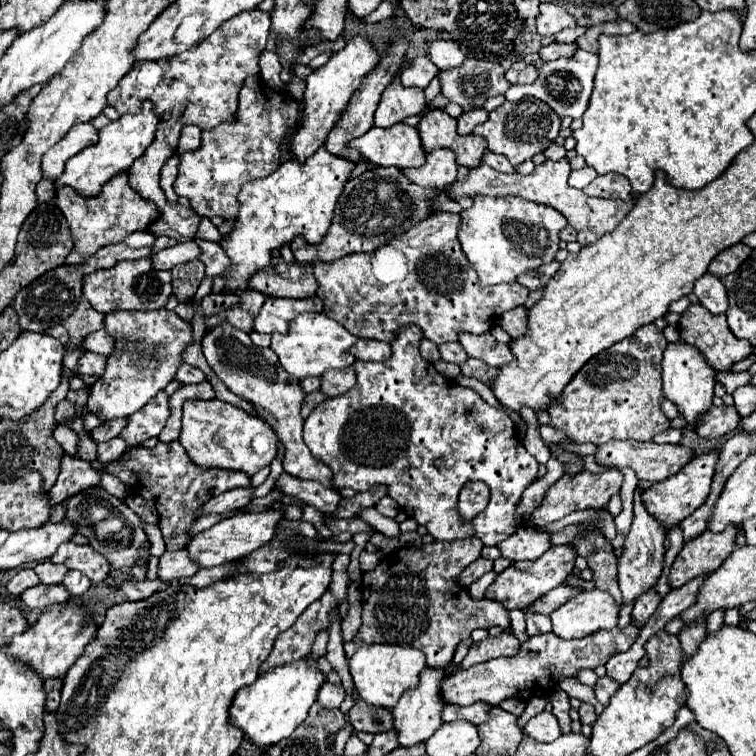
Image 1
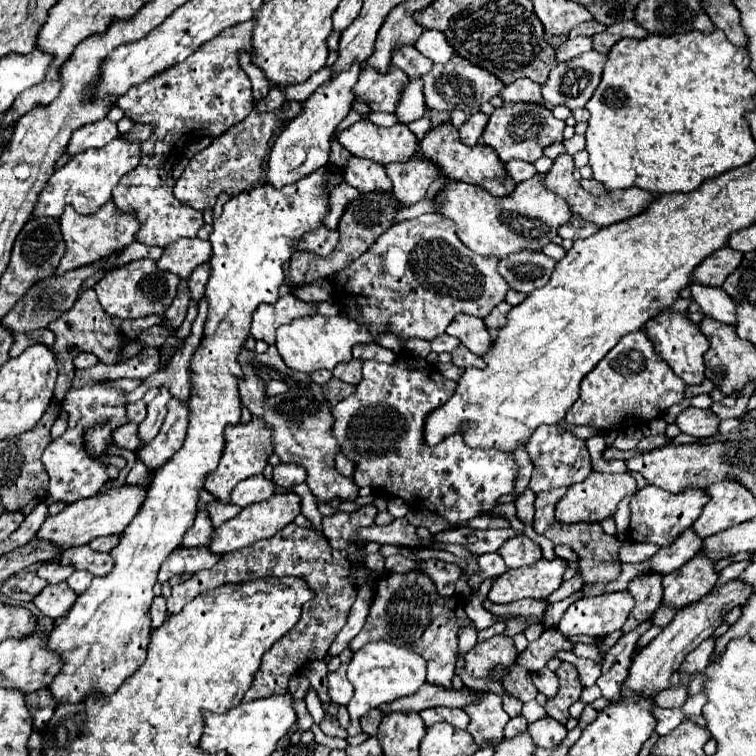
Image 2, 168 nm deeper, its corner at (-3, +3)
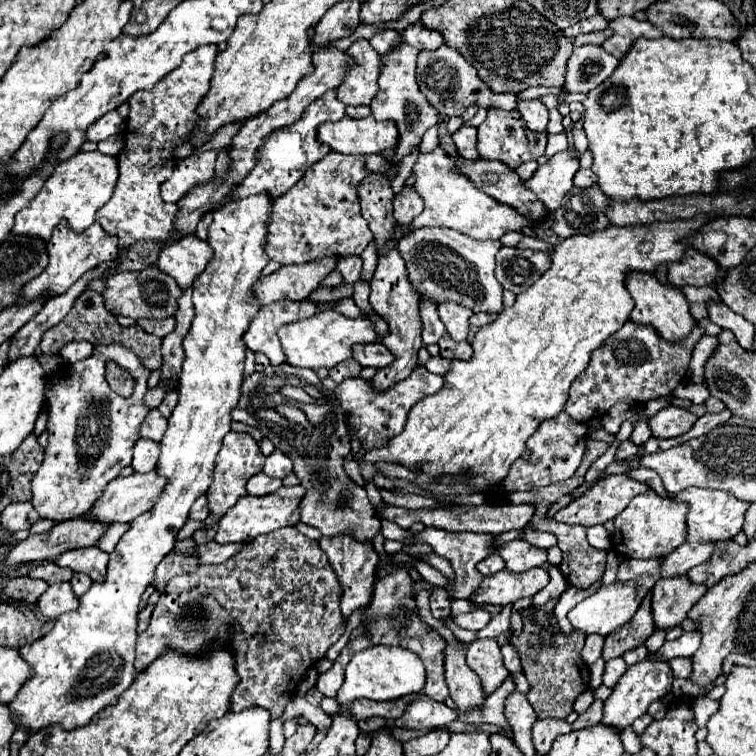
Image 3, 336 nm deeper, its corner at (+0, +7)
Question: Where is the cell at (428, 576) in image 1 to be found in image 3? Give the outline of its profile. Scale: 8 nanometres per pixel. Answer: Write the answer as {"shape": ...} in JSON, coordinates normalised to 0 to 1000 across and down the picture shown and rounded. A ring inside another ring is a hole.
{"shape":[[[522,753],[496,771],[493,795],[483,808],[483,819],[488,819],[485,837],[499,851],[525,853],[525,856],[536,856],[536,858],[546,861],[560,874],[560,880],[565,885],[565,903],[562,903],[560,917],[565,922],[586,930],[594,922],[594,911],[591,911],[589,896],[586,896],[586,890],[589,890],[589,885],[586,885],[589,848],[578,835],[573,835],[567,827],[562,827],[554,819],[552,803],[549,803],[549,790],[544,787],[544,782],[546,782],[544,774],[546,774],[546,766],[541,763],[541,758],[536,753]]]}

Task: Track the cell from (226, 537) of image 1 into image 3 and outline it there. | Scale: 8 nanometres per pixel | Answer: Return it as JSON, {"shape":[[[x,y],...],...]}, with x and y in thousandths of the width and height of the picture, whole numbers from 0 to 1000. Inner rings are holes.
{"shape":[[[390,642],[390,644],[372,644],[364,652],[348,655],[348,657],[332,657],[332,655],[319,657],[319,663],[311,665],[306,671],[306,676],[300,676],[300,681],[290,689],[284,716],[292,721],[335,716],[340,708],[358,705],[358,702],[380,697],[380,694],[393,694],[396,692],[396,665],[398,665],[401,655],[403,655],[403,647],[398,642]]]}

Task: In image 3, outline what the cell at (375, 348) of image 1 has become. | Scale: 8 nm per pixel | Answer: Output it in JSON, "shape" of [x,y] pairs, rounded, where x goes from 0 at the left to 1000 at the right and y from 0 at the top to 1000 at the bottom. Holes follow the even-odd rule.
{"shape":[[[488,454],[488,456],[470,456],[467,475],[478,485],[512,485],[520,478],[517,464],[504,454]]]}

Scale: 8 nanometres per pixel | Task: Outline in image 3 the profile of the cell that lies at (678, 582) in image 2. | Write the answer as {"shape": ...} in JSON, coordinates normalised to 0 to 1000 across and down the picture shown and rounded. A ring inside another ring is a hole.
{"shape":[[[909,763],[872,769],[872,774],[861,782],[861,811],[866,829],[882,835],[898,827],[933,782],[935,779],[930,779],[930,774],[914,774]]]}

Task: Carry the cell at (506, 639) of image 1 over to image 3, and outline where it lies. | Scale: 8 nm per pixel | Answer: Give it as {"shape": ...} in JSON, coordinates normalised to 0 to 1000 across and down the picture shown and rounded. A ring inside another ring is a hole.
{"shape":[[[655,845],[626,848],[618,858],[618,880],[634,893],[642,919],[649,919],[673,896]]]}

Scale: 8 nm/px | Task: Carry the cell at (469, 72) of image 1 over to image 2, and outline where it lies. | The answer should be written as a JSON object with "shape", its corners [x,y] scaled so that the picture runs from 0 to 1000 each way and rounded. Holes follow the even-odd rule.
{"shape":[[[601,73],[593,83],[587,86],[574,86],[569,97],[563,97],[563,102],[558,102],[561,107],[561,128],[563,128],[563,139],[569,144],[577,147],[601,147],[601,144],[611,144],[619,152],[627,152],[635,147],[635,139],[648,134],[653,126],[659,126],[667,115],[667,110],[653,102],[651,97],[646,97],[643,91],[624,86],[622,81],[616,81],[614,75]]]}

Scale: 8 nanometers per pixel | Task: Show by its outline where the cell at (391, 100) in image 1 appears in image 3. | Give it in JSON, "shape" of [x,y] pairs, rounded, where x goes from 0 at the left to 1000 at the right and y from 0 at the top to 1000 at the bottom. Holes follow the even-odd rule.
{"shape":[[[472,52],[462,65],[459,73],[467,78],[467,86],[459,91],[451,112],[446,115],[446,131],[456,139],[488,139],[491,131],[499,126],[499,104],[501,104],[501,91],[504,91],[504,73],[491,65],[485,52]]]}

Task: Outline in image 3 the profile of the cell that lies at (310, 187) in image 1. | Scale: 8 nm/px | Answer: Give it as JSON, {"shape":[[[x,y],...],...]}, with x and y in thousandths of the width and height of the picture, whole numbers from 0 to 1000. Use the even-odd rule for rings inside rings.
{"shape":[[[337,258],[337,261],[327,261],[327,263],[321,263],[321,266],[300,266],[300,269],[295,269],[287,279],[282,279],[282,295],[279,295],[279,300],[276,300],[276,316],[274,316],[274,321],[282,327],[284,340],[276,345],[276,351],[274,351],[274,356],[266,361],[266,366],[255,374],[258,419],[255,419],[255,427],[253,427],[250,440],[242,446],[245,475],[242,475],[242,491],[239,491],[239,496],[237,496],[237,533],[234,533],[234,538],[229,541],[229,546],[226,546],[226,552],[224,552],[224,565],[221,565],[221,570],[218,570],[218,575],[216,575],[216,581],[213,581],[213,586],[210,586],[210,589],[213,589],[213,604],[210,604],[208,626],[216,628],[216,631],[221,631],[224,639],[218,642],[218,647],[216,647],[210,663],[205,665],[205,671],[202,671],[200,676],[184,681],[179,689],[173,689],[173,700],[160,710],[160,716],[155,718],[152,729],[144,734],[147,739],[144,739],[142,766],[139,766],[136,771],[123,771],[120,779],[118,779],[118,784],[110,787],[110,790],[104,792],[104,798],[107,798],[104,806],[97,808],[97,811],[83,811],[83,813],[78,816],[78,821],[73,821],[70,832],[67,832],[57,845],[44,848],[44,851],[36,851],[36,853],[30,853],[30,856],[25,858],[28,872],[33,872],[33,874],[38,877],[38,882],[41,882],[41,896],[30,903],[30,909],[25,911],[25,917],[20,919],[20,925],[12,930],[15,951],[17,951],[17,956],[20,956],[22,962],[30,959],[36,967],[44,967],[44,970],[46,970],[46,967],[54,967],[54,964],[62,962],[62,959],[81,959],[83,964],[91,964],[91,967],[94,967],[94,964],[102,964],[102,962],[112,962],[112,959],[120,954],[120,948],[123,948],[126,943],[136,940],[136,938],[144,935],[144,933],[152,933],[155,925],[157,925],[157,919],[160,919],[160,917],[176,903],[176,898],[179,898],[179,882],[176,882],[176,874],[179,874],[179,845],[181,845],[181,835],[179,835],[179,832],[181,832],[181,811],[184,811],[187,787],[189,787],[189,782],[197,776],[197,771],[202,769],[202,763],[205,763],[205,750],[208,750],[208,747],[213,745],[213,739],[229,726],[231,710],[234,710],[237,700],[245,694],[253,668],[258,665],[261,657],[266,657],[266,655],[274,649],[274,642],[279,639],[279,620],[284,618],[284,604],[287,604],[287,599],[290,599],[290,594],[292,594],[292,583],[295,583],[295,578],[306,570],[306,544],[311,541],[311,536],[316,533],[316,525],[319,525],[321,480],[324,480],[324,464],[327,464],[327,459],[321,456],[321,448],[319,448],[319,446],[321,446],[324,435],[329,433],[332,422],[337,419],[337,414],[343,411],[343,401],[340,401],[340,396],[335,393],[332,382],[335,382],[335,377],[340,374],[345,356],[356,348],[356,345],[348,340],[348,311],[351,311],[351,300],[353,300],[353,287],[356,287],[356,282],[358,282],[358,271],[361,271],[361,266],[353,266],[353,261]]]}

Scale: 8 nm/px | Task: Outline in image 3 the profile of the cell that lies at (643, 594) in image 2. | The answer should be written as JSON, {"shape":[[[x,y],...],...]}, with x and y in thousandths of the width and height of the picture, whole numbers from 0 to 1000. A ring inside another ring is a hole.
{"shape":[[[858,787],[851,792],[851,800],[840,811],[840,816],[824,827],[824,832],[816,832],[813,837],[806,837],[800,843],[798,853],[798,872],[808,874],[813,869],[827,866],[829,861],[851,853],[856,843],[866,835],[866,827],[861,821],[861,795]]]}

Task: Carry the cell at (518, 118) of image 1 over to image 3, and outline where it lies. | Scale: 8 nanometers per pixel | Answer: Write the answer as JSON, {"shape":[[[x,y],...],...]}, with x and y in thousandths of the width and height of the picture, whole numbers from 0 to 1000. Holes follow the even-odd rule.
{"shape":[[[647,144],[644,157],[631,168],[631,197],[639,210],[657,210],[668,216],[676,224],[684,224],[689,216],[713,210],[721,205],[721,192],[724,192],[724,179],[716,176],[702,176],[694,171],[692,157],[687,147],[665,147],[665,144]]]}

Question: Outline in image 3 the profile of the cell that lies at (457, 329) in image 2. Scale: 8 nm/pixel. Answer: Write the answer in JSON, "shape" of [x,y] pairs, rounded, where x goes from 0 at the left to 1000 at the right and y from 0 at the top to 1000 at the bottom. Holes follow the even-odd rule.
{"shape":[[[589,398],[581,403],[581,419],[589,427],[591,440],[602,448],[602,451],[615,451],[618,440],[620,440],[620,419],[626,417],[623,409],[599,401],[599,398]]]}

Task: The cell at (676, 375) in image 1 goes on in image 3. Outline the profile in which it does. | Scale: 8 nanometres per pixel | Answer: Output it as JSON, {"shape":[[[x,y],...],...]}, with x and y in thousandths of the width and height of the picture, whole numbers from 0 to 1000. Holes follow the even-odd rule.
{"shape":[[[835,358],[835,361],[829,361],[827,380],[829,380],[832,390],[840,398],[840,406],[837,406],[835,417],[832,417],[835,425],[866,433],[869,440],[877,448],[885,448],[885,451],[898,451],[911,440],[911,435],[917,435],[919,425],[917,425],[917,419],[911,414],[911,401],[909,401],[906,390],[903,390],[903,385],[898,385],[896,380],[890,380],[885,374],[874,374],[866,366],[866,361]]]}

